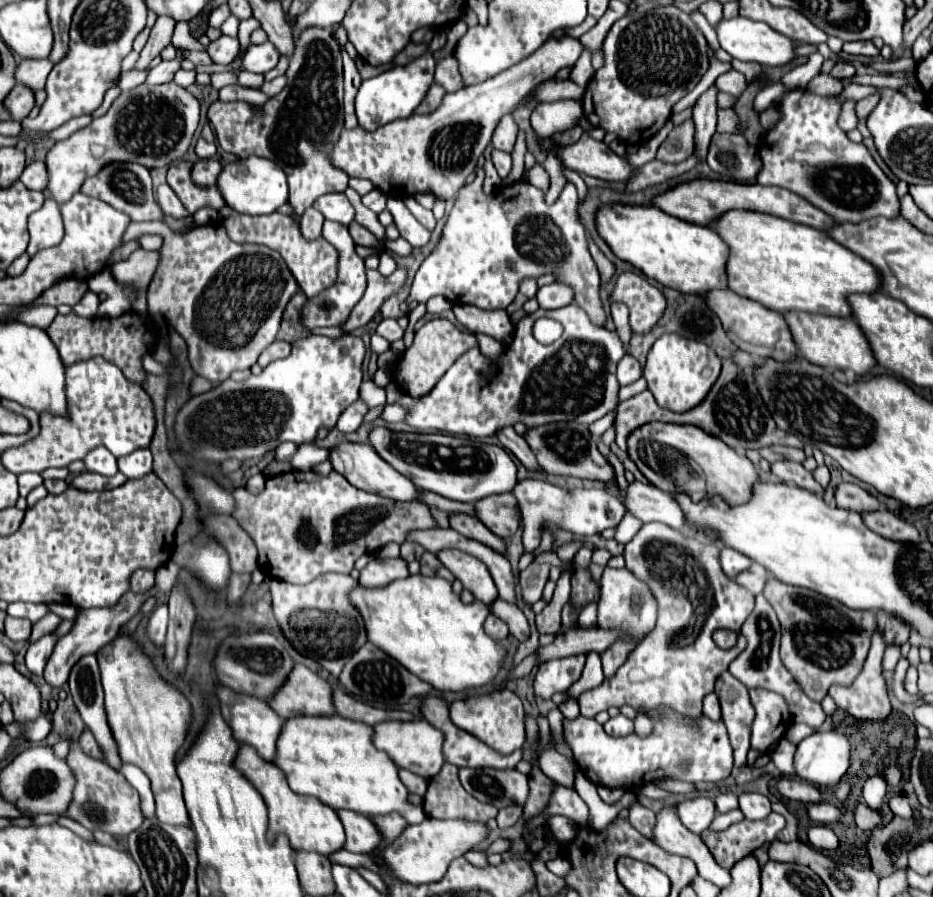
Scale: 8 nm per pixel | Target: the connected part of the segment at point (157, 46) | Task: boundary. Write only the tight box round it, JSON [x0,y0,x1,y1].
[134,18,176,70]

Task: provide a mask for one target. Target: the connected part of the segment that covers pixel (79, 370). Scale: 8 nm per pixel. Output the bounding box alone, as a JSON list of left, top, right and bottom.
[2,358,154,474]

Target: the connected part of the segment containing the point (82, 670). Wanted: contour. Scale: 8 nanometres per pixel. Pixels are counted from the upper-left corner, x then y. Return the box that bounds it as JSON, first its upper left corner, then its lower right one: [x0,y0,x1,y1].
[68,654,120,768]

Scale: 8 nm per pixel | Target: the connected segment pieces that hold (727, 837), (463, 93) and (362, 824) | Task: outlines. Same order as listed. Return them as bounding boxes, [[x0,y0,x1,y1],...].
[[702,812,786,868],[328,38,584,202],[338,810,382,854]]

